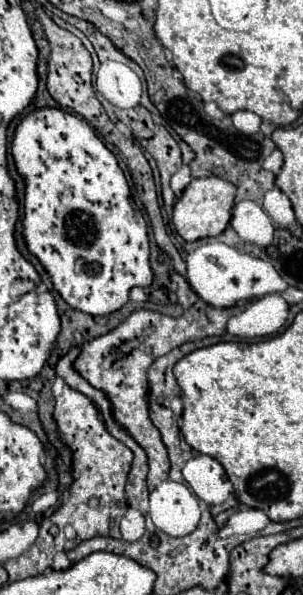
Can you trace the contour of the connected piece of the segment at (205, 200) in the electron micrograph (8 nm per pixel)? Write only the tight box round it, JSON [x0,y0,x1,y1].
[173,177,235,241]

